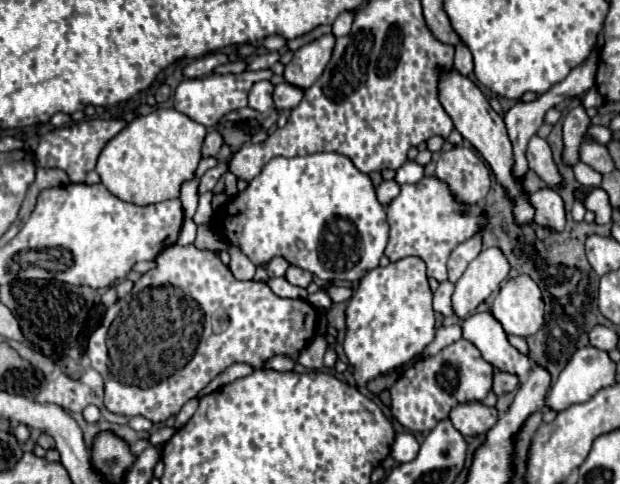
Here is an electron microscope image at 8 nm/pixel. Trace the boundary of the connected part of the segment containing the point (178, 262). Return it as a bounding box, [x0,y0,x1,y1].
[88,246,316,424]

